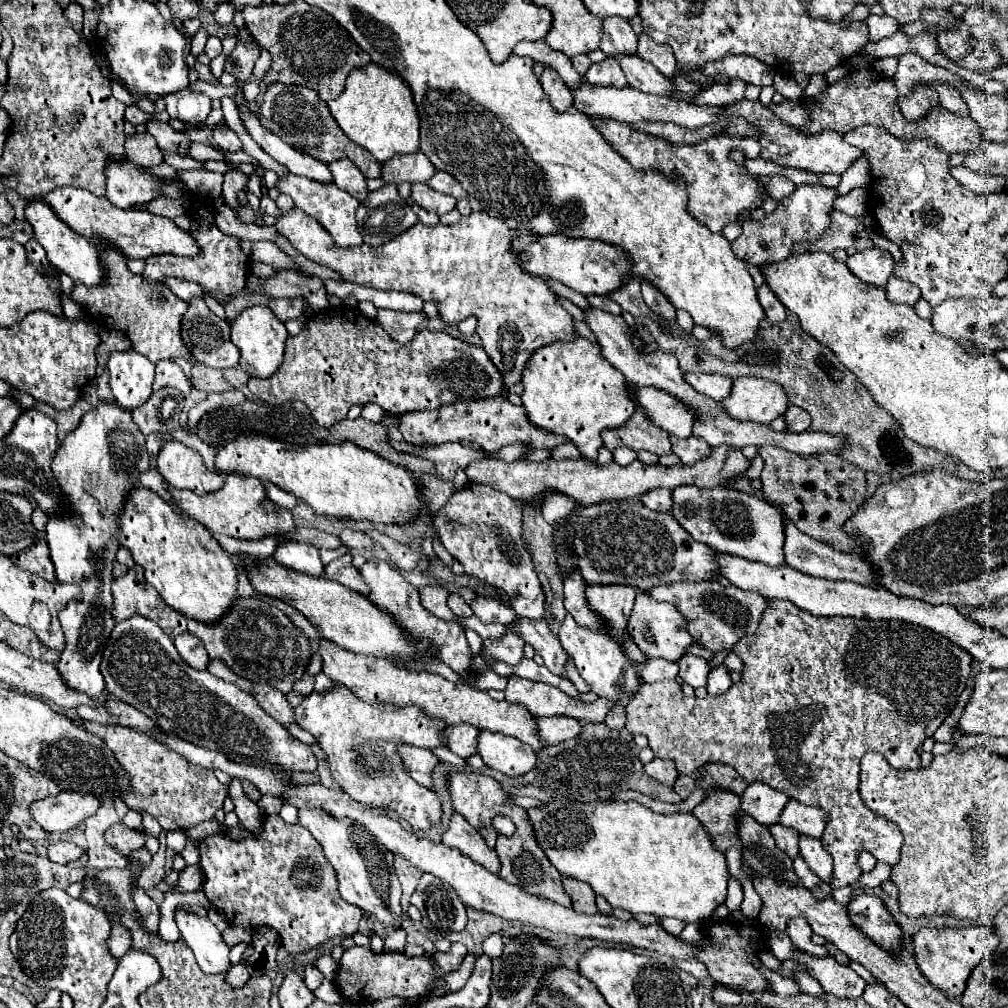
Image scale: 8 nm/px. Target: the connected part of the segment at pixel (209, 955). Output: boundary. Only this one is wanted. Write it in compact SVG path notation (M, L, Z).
M179 909L175 913L175 923L181 931L181 939L193 951L203 973L217 975L227 973L233 967L223 935L207 917L199 917Z

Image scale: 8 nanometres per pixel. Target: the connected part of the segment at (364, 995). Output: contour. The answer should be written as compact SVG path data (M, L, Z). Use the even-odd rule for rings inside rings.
M453 943L449 951L445 953L433 953L433 957L407 957L405 953L371 953L369 947L353 947L343 953L343 959L339 963L339 973L335 977L335 987L339 993L349 999L353 1005L359 1005L359 1001L379 1001L387 997L407 997L407 1001L421 1001L435 981L435 975L445 975L455 971L461 961L467 955L467 947L463 943Z

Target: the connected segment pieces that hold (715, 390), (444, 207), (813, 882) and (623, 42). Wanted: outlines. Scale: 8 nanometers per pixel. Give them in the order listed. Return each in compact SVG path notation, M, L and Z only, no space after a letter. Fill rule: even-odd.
M685 373L683 375L685 381L699 393L721 401L723 397L727 397L727 393L731 393L731 379L723 377L723 375L711 375L711 373Z
M415 183L415 185L411 187L411 197L413 197L413 201L415 201L417 205L421 205L421 207L427 209L427 211L435 211L437 215L449 213L451 209L455 209L455 203L457 203L455 197L437 193L437 191L429 189L429 187L423 185L423 183Z
M799 857L799 861L795 861L793 869L795 869L795 875L799 877L799 881L801 881L807 889L813 889L813 887L819 885L819 877L815 877L815 875L805 867L805 861L803 861L801 857Z
M607 17L607 21L603 21L601 51L607 57L637 53L637 35L633 33L629 21L617 19L617 17L613 17L613 19Z

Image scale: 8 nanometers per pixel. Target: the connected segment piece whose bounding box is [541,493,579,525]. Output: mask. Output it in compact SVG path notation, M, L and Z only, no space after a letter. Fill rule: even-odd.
M555 493L555 497L547 497L547 501L543 501L541 513L547 523L555 525L555 521L567 517L575 509L579 509L579 505L575 505L575 501L567 501L565 497L559 497L559 493Z

